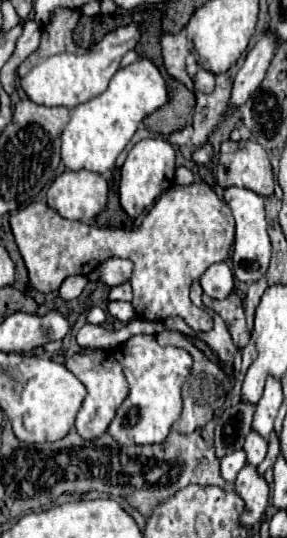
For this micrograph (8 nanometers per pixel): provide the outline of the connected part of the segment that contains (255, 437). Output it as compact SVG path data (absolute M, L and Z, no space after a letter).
M253 430L253 432L245 438L243 450L247 452L247 464L261 464L261 460L263 460L265 454L267 454L267 440Z

